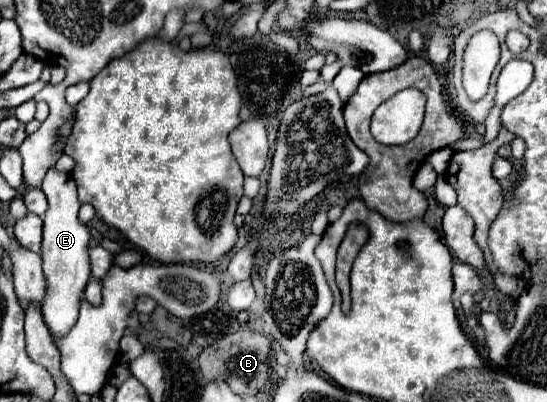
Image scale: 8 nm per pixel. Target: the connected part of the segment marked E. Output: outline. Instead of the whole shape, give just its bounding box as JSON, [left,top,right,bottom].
[42,165,90,337]

